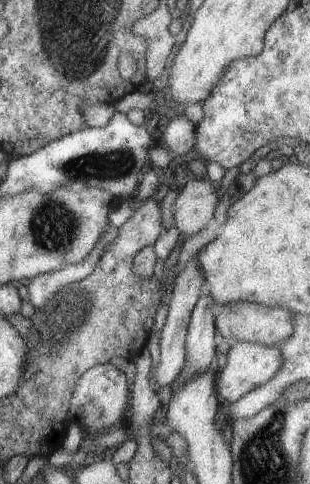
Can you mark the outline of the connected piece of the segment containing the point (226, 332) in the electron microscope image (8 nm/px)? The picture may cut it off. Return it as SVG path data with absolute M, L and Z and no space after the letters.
M229 303L216 309L215 331L219 339L234 346L241 341L261 343L265 346L280 346L293 332L292 316L294 312L282 307L268 307L261 303Z

